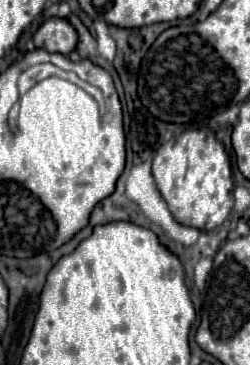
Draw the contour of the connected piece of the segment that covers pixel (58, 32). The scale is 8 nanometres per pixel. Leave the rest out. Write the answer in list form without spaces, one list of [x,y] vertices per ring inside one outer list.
[[[51,17],[35,31],[33,41],[35,47],[69,55],[77,47],[77,31],[67,19]]]

